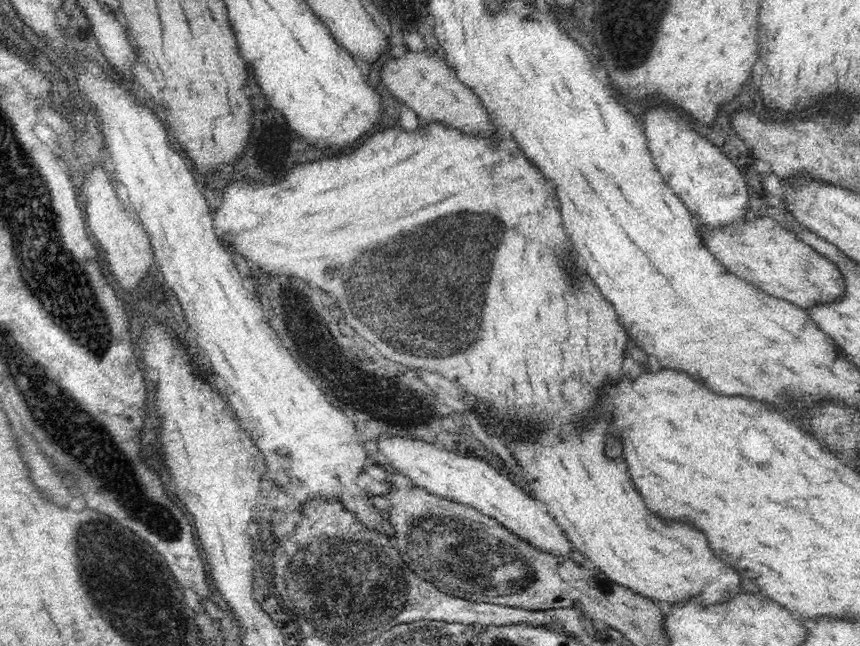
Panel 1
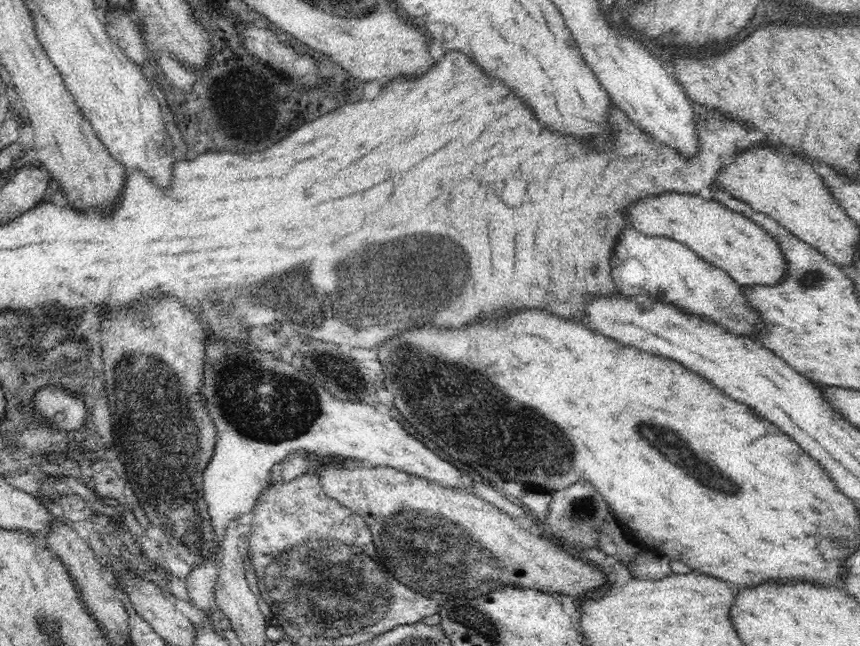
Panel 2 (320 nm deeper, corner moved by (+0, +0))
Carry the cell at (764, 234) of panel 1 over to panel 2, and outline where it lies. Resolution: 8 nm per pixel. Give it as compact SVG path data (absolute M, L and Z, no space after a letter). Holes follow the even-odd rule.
M665 192L637 200L625 216L644 236L665 236L693 250L696 256L726 271L741 286L777 285L785 275L786 258L776 241L761 226L712 199Z

